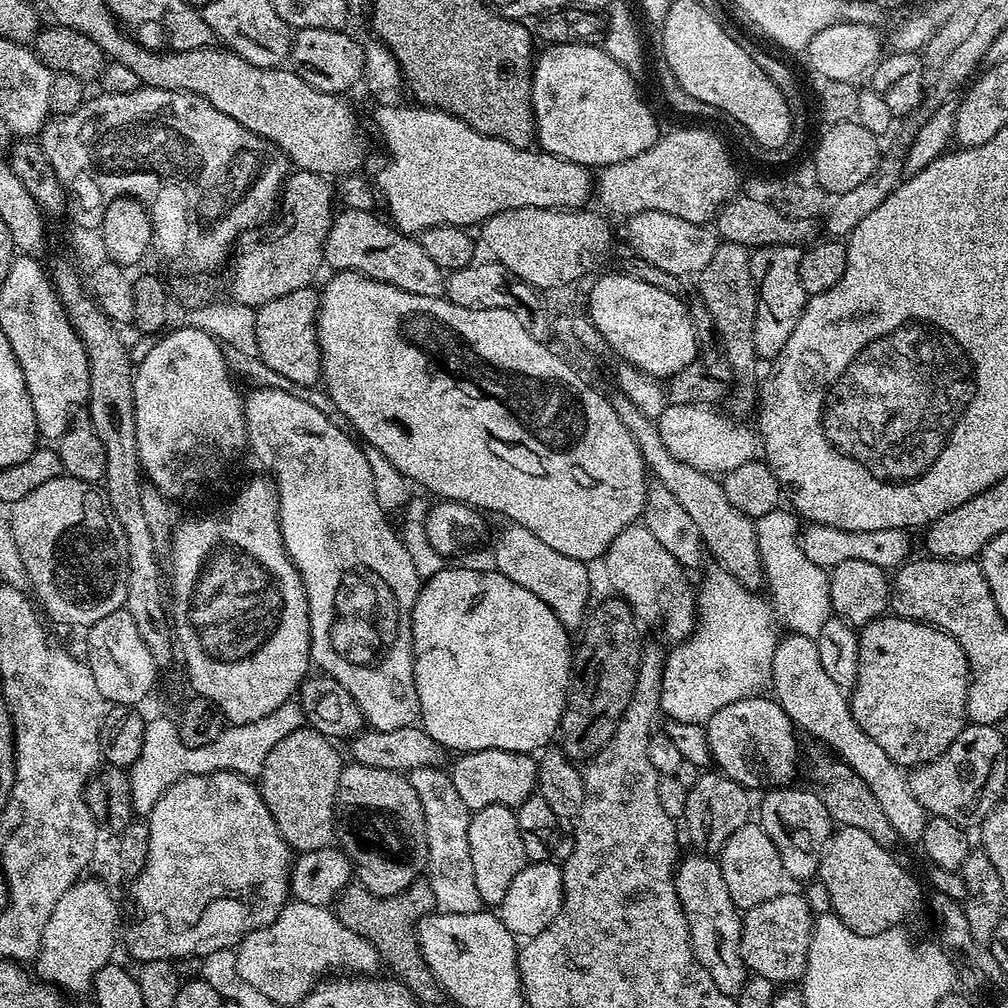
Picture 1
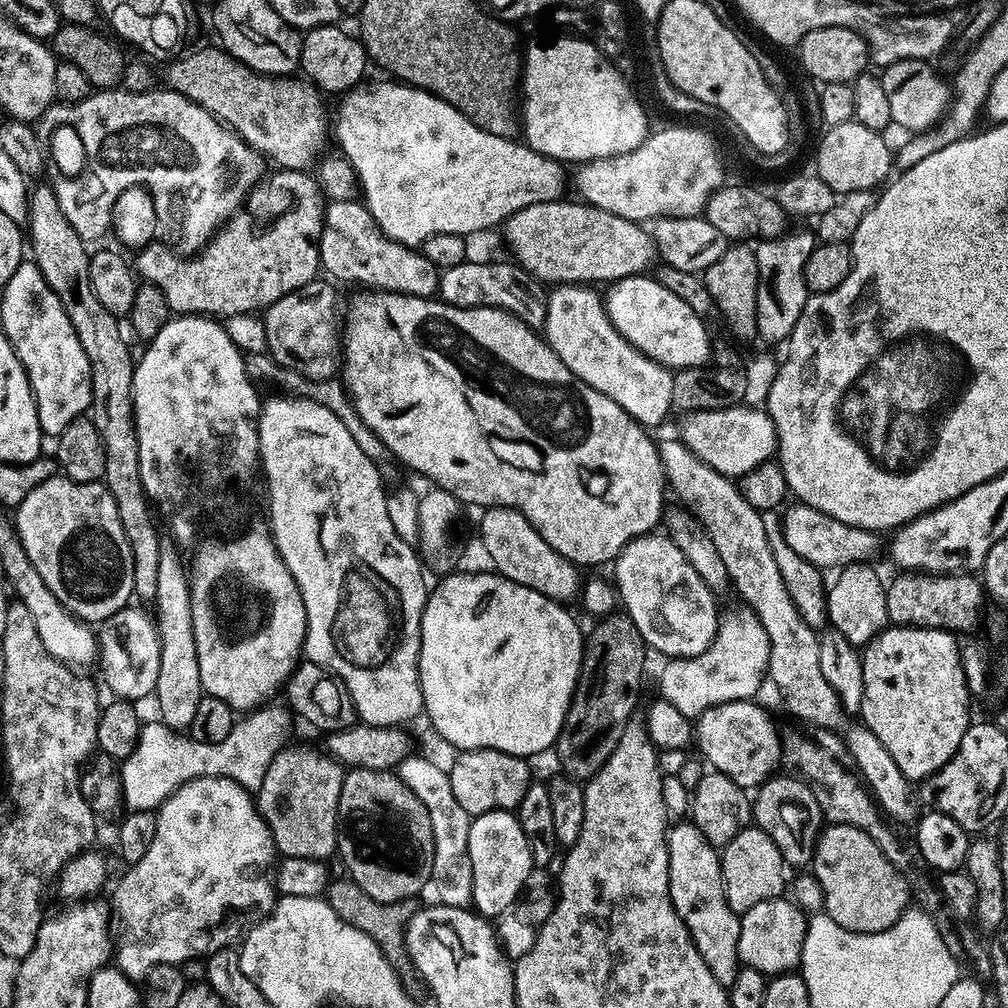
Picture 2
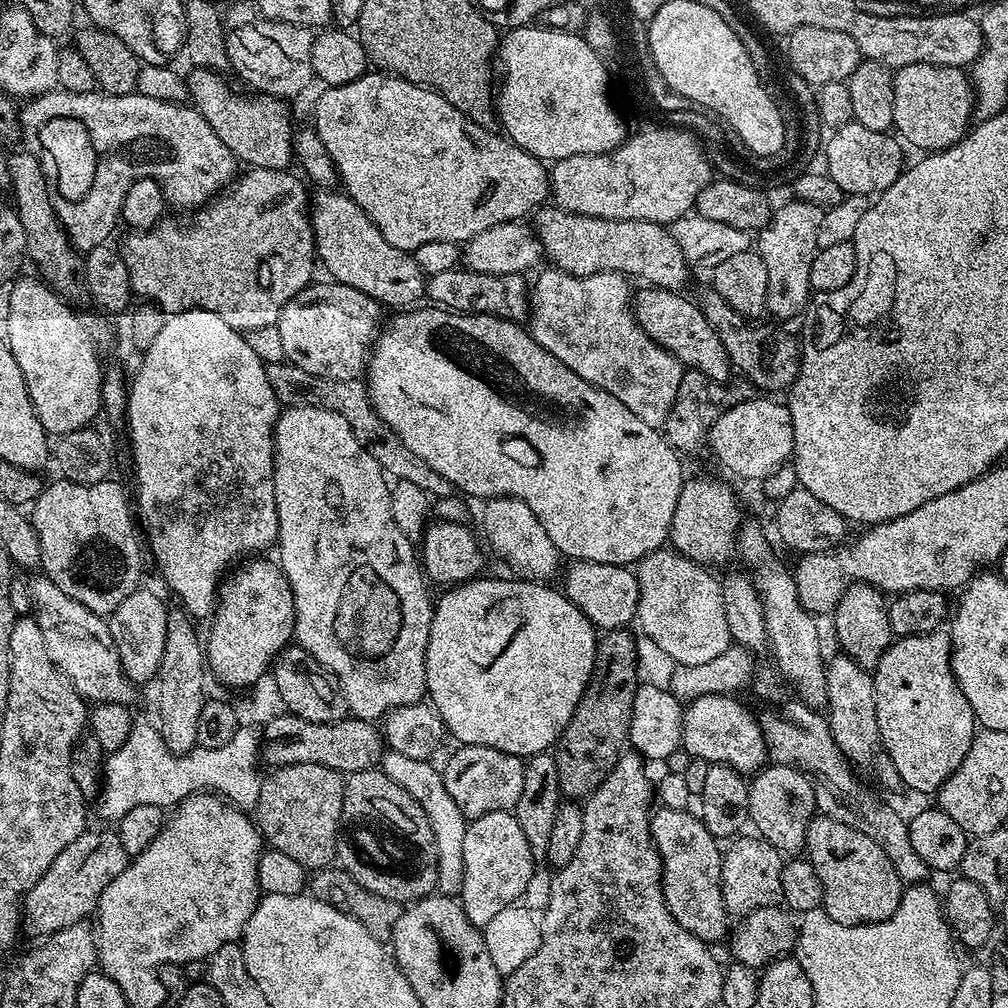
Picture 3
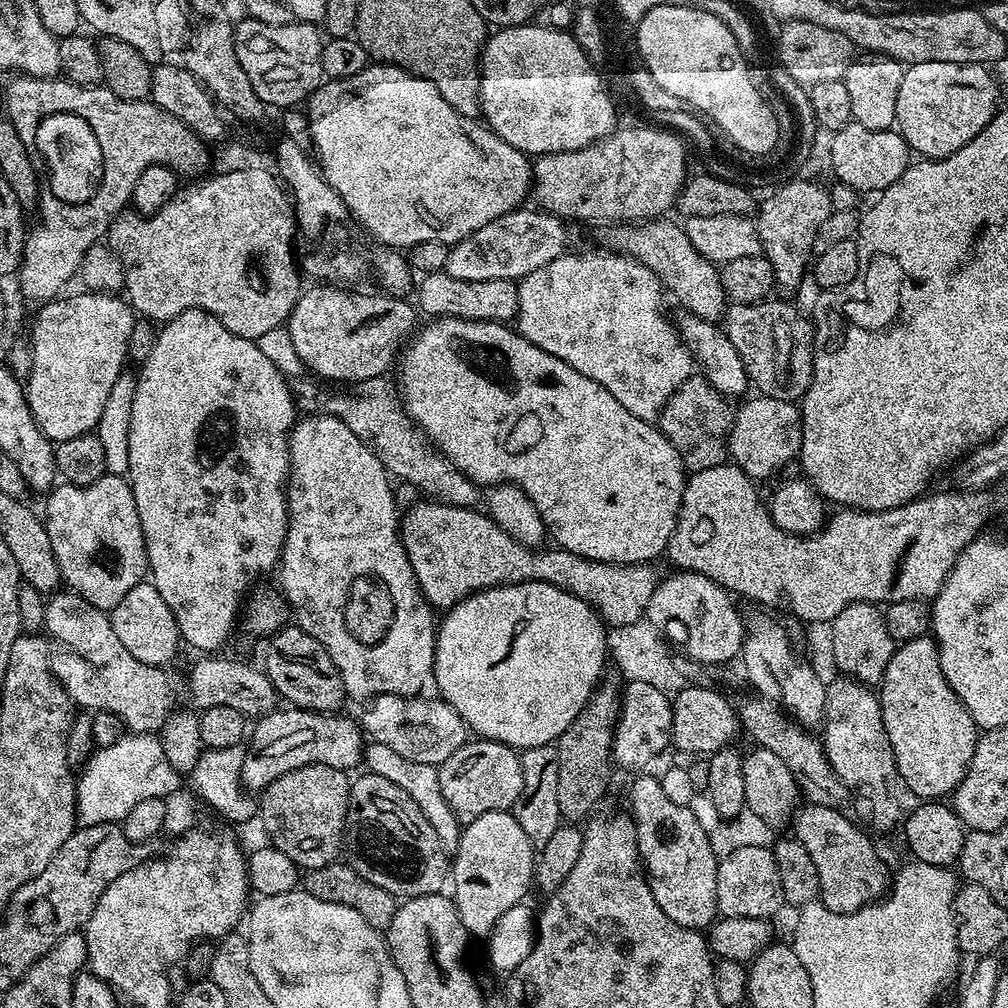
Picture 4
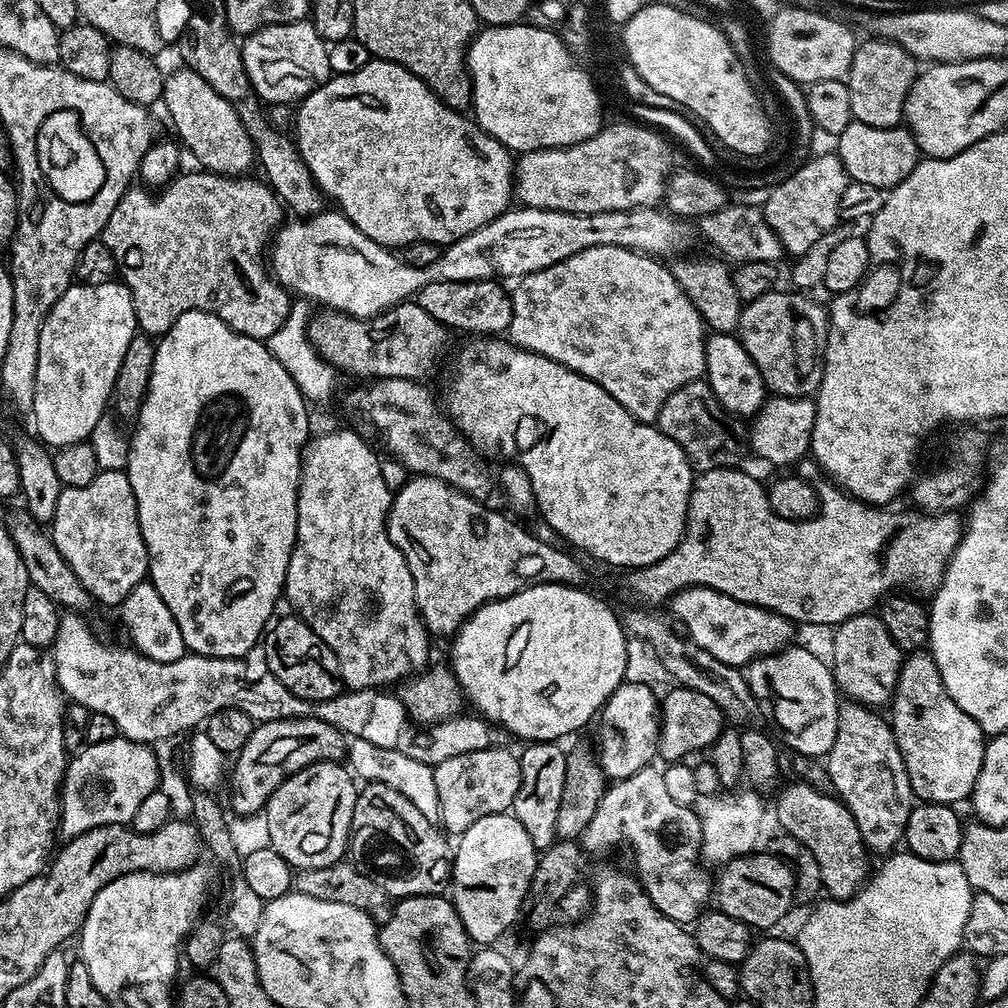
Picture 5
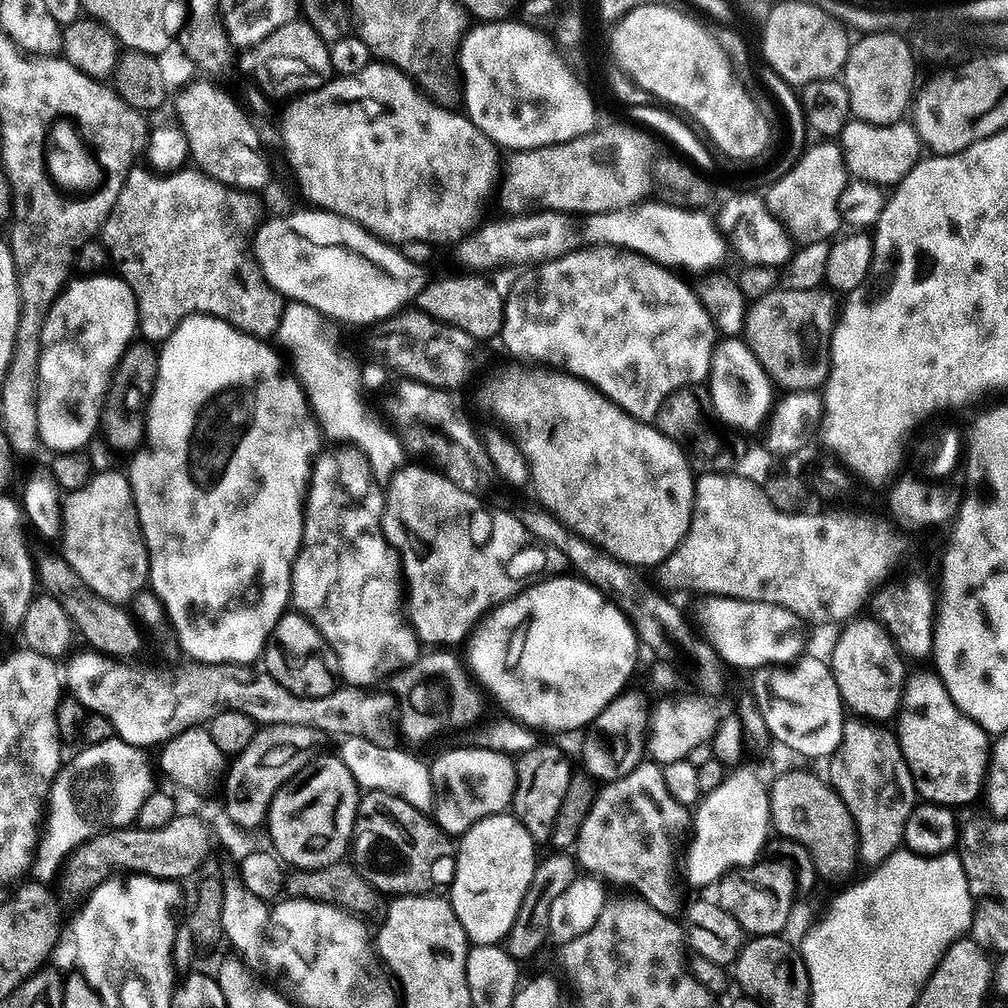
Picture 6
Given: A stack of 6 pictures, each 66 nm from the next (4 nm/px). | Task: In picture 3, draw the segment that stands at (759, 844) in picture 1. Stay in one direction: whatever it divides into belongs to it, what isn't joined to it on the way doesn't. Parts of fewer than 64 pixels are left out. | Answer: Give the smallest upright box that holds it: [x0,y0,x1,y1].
[722,835,785,918]

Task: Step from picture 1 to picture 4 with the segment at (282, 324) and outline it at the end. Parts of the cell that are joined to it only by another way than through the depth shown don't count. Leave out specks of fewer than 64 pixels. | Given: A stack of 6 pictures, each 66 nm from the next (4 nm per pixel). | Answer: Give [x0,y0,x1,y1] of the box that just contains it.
[286,284,417,384]

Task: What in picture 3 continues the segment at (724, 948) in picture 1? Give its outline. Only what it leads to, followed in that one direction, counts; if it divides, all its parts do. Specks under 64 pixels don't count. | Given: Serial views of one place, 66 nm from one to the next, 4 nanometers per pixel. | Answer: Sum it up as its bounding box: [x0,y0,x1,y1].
[650,806,730,945]

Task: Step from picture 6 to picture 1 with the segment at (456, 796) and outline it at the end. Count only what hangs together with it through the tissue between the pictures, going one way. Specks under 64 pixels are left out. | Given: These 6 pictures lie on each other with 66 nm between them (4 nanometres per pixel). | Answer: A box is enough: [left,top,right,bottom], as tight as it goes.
[450,748,537,810]

